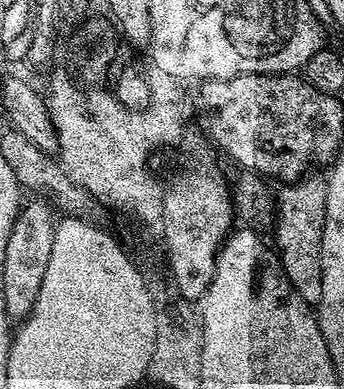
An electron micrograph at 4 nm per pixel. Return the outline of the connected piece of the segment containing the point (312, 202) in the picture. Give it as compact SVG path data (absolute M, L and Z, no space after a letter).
M305 177L295 183L281 186L275 196L275 250L280 257L280 266L292 282L292 287L309 305L319 304L322 297L322 229L326 217L325 180Z

